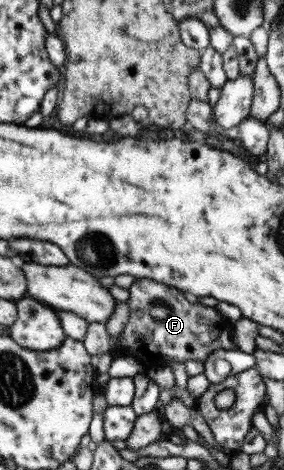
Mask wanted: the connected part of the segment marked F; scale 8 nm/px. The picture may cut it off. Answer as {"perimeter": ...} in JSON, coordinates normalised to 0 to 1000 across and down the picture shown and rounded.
{"perimeter":[[[475,591],[447,619],[451,681],[412,717],[387,717],[370,706],[363,687],[306,689],[306,704],[282,728],[317,757],[359,751],[387,755],[394,764],[405,757],[461,757],[500,772],[514,791],[574,777],[599,783],[616,770],[637,772],[662,764],[711,768],[761,743],[838,743],[817,719],[824,689],[796,681],[761,653],[732,653],[701,643],[665,645],[634,619],[518,591]]]}

